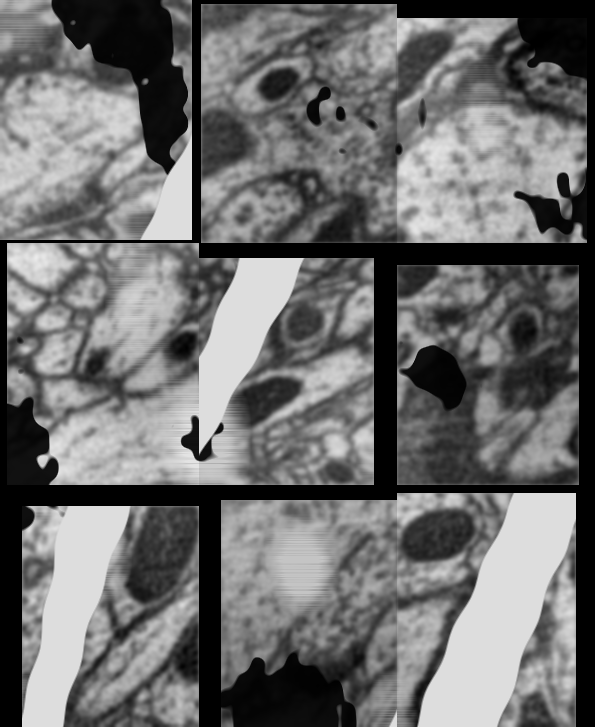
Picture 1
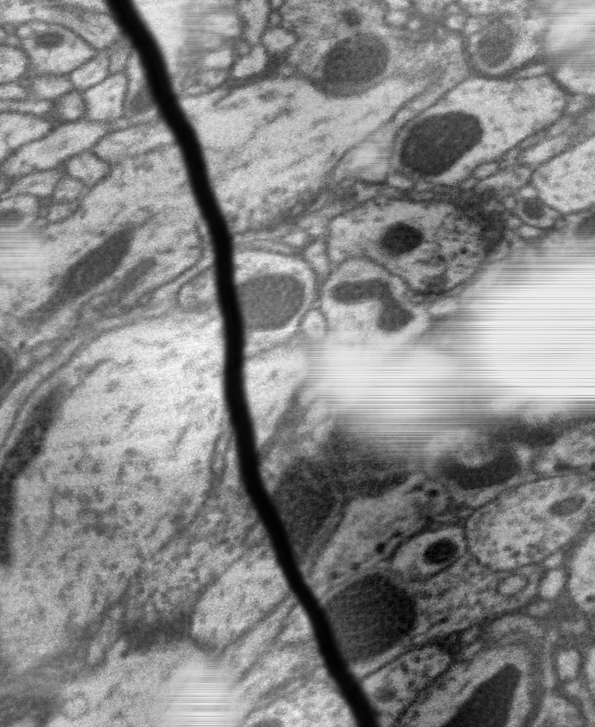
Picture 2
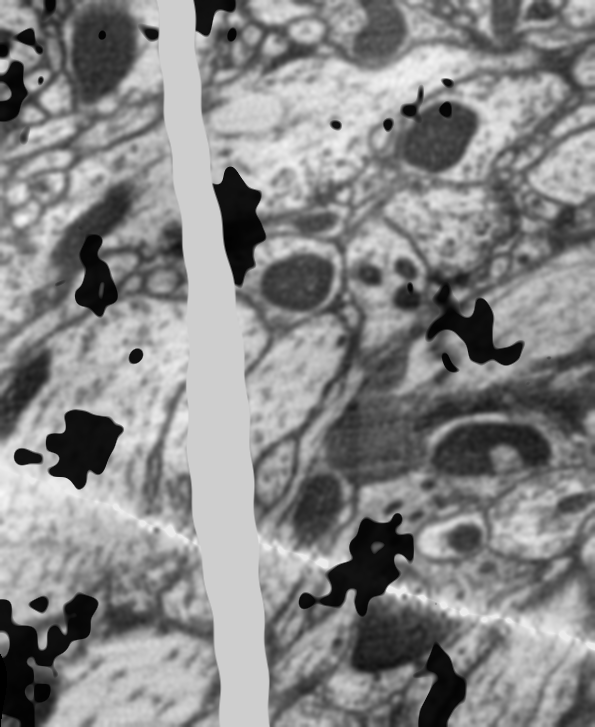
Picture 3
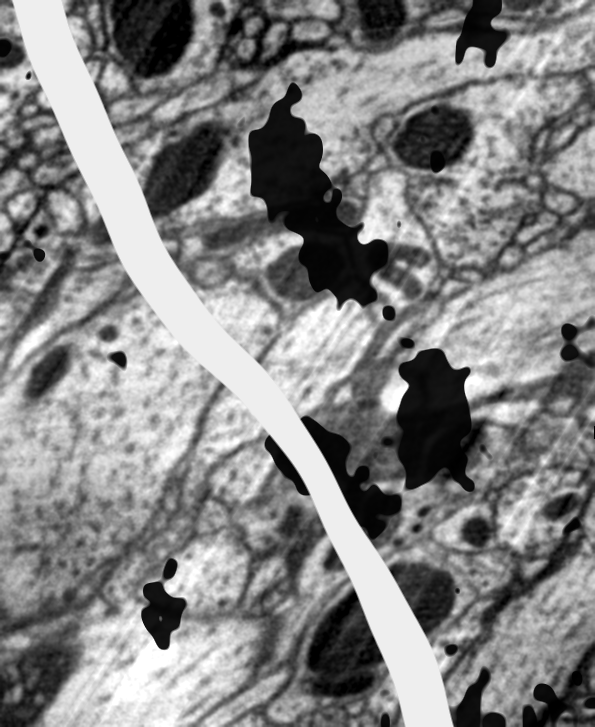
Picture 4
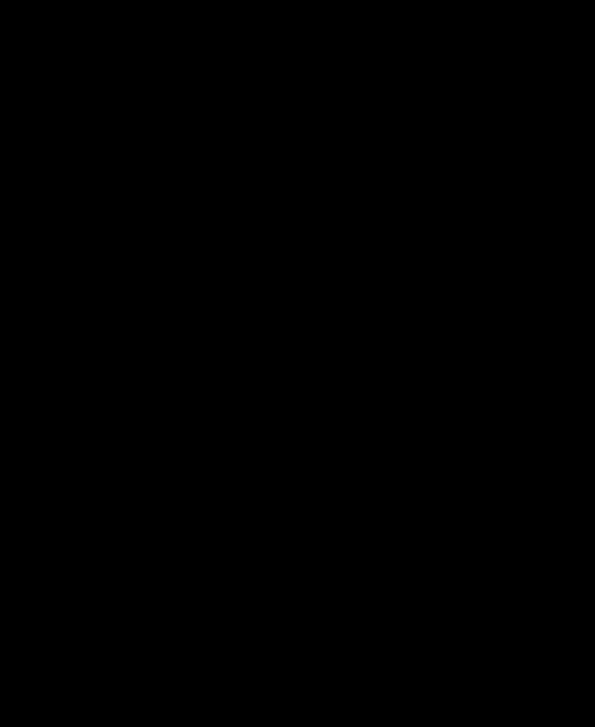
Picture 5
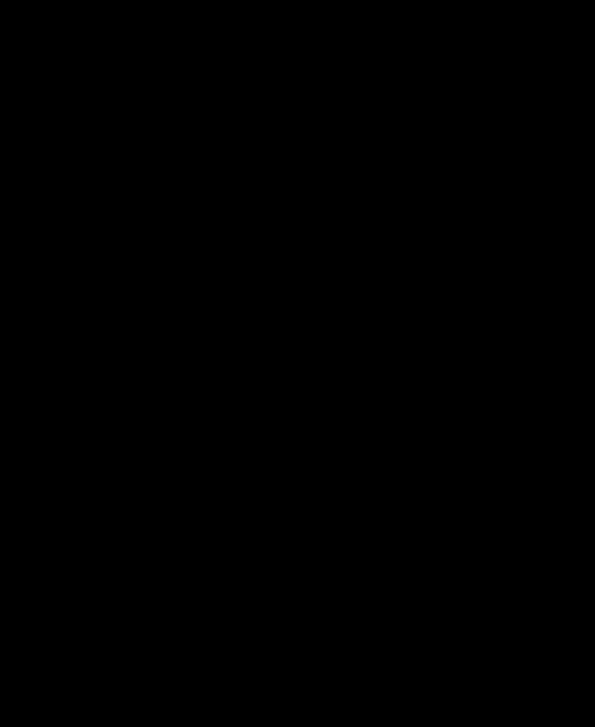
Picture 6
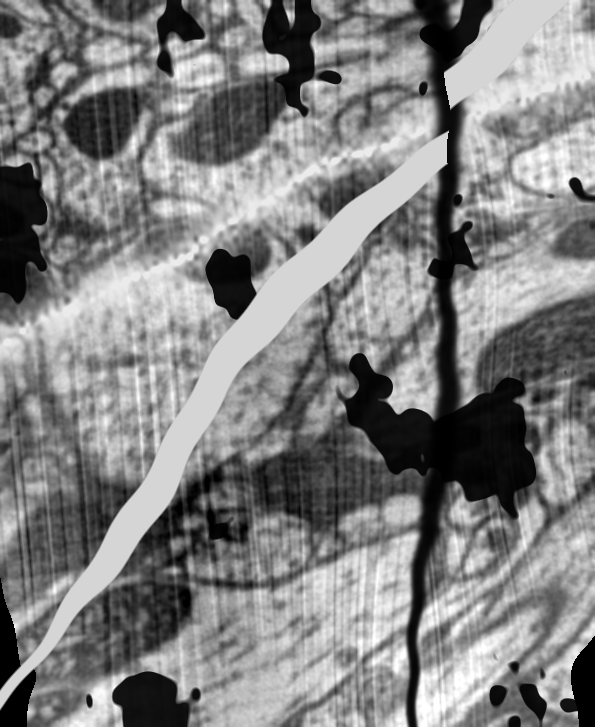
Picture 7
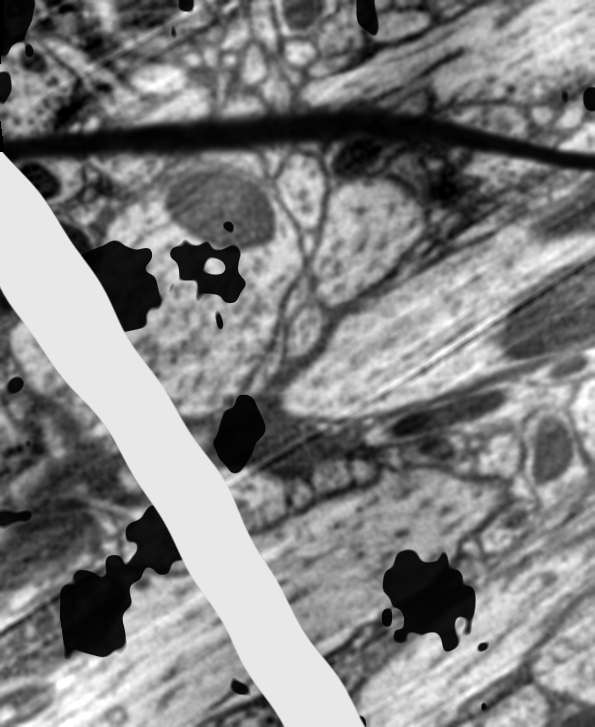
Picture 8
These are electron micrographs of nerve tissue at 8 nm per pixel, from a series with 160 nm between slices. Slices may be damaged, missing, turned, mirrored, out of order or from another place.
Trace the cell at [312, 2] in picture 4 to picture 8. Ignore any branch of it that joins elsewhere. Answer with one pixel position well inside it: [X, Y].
[390, 26]

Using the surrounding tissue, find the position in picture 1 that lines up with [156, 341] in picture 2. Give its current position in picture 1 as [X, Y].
[500, 112]

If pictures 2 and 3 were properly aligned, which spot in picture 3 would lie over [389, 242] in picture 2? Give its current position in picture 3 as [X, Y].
[409, 233]

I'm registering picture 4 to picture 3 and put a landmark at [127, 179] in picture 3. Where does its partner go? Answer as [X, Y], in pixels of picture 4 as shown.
[173, 171]

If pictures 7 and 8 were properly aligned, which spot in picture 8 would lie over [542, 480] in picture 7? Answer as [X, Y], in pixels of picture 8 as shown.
[579, 451]

